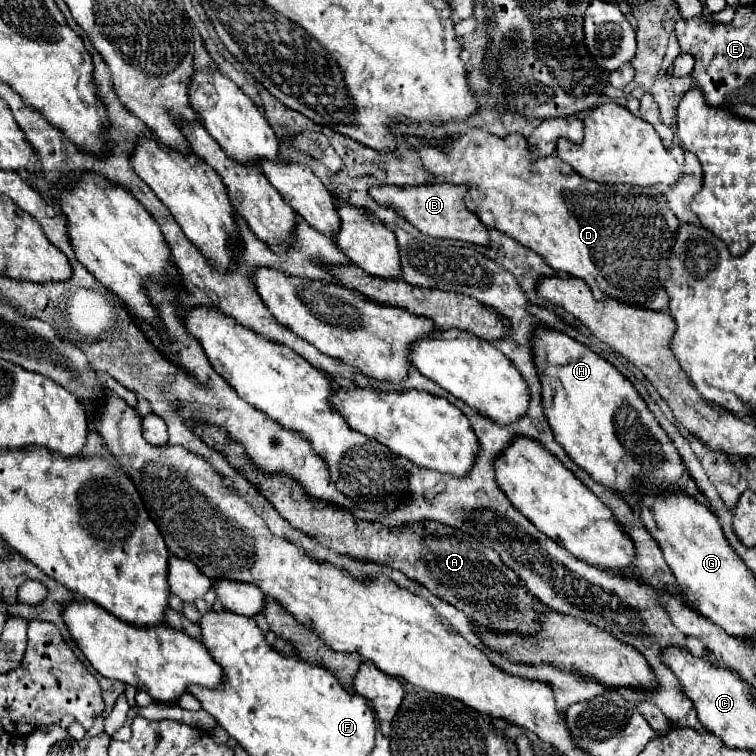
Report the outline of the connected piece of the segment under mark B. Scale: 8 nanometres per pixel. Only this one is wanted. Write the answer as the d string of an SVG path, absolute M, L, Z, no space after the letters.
M434 182L434 184L422 184L422 186L394 186L394 184L380 184L372 186L368 190L370 198L378 204L392 208L398 216L408 220L414 228L418 228L422 234L432 238L450 238L450 240L462 240L472 244L488 246L488 230L486 226L464 206L466 186L456 186L448 182Z

